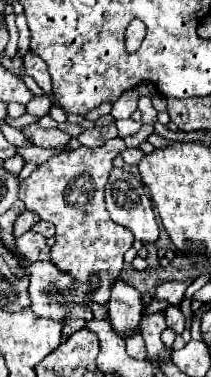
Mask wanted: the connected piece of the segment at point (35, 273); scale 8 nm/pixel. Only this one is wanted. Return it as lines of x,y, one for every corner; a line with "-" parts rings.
19,256
23,268
29,274
29,296
31,296
31,310
35,312
35,316
39,318
51,318
51,320
61,320
73,306
77,304
87,304
87,296
89,290
93,286
99,286
99,278
91,276
91,280
87,284
75,282
69,274
61,272
55,264
51,262
27,262
23,256

